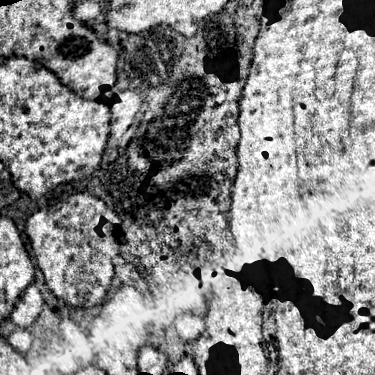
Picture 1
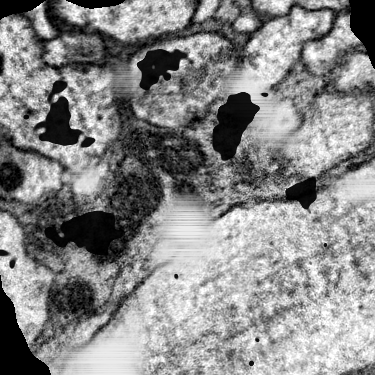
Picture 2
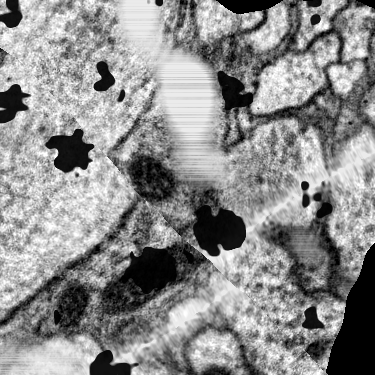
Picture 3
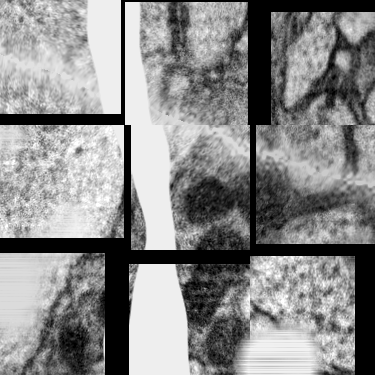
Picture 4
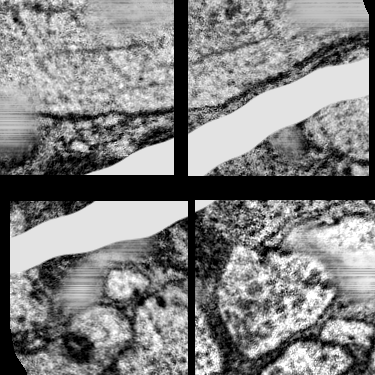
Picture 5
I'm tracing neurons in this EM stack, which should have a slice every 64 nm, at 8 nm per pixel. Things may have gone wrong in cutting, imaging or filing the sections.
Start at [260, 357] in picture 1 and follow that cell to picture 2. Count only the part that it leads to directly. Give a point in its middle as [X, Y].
[332, 128]

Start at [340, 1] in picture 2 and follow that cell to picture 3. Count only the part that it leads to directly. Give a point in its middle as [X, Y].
[354, 23]

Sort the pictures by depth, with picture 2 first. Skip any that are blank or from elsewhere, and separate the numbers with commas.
2, 1, 4, 5, 3

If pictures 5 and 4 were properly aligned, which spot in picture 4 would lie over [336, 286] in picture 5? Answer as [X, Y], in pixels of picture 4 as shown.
[335, 90]

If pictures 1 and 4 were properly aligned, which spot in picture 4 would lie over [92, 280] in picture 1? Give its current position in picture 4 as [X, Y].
[316, 121]

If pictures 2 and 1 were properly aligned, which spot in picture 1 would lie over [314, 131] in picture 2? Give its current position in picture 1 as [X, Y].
[220, 323]

